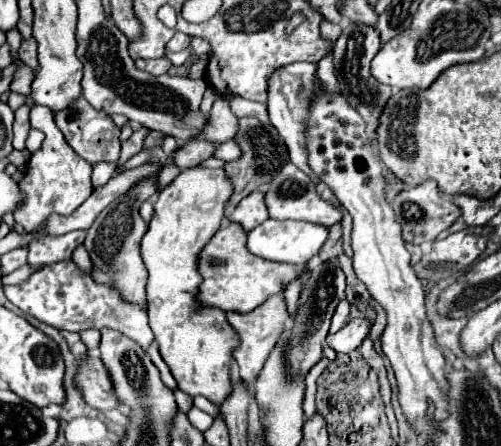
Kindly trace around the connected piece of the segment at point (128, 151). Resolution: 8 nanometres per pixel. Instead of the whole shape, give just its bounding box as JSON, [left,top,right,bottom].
[119,128,149,164]

